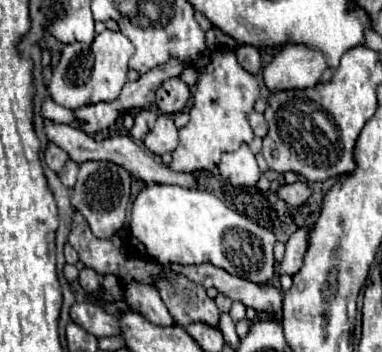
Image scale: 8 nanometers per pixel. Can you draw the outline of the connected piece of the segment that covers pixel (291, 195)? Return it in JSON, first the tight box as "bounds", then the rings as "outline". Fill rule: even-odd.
{"bounds":[277,181,313,207],"outline":[[[297,181],[297,183],[293,183],[293,185],[283,185],[277,195],[279,195],[283,201],[287,201],[289,205],[299,207],[299,205],[303,205],[303,203],[311,197],[311,193],[313,193],[313,189],[311,189],[307,183]]]}

